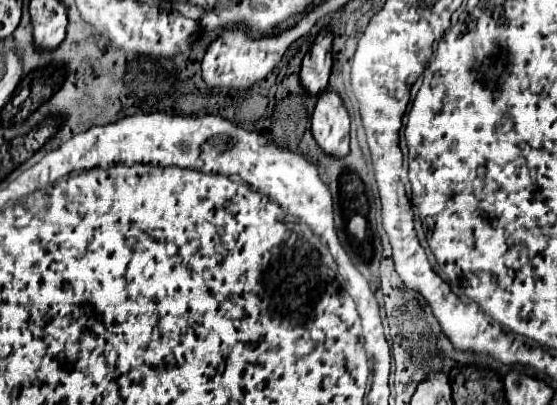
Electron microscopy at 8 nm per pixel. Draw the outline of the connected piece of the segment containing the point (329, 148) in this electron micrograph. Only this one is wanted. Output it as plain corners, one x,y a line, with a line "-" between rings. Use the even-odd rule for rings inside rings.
333,89
319,95
313,111
311,133
327,155
341,159
349,153
349,113

